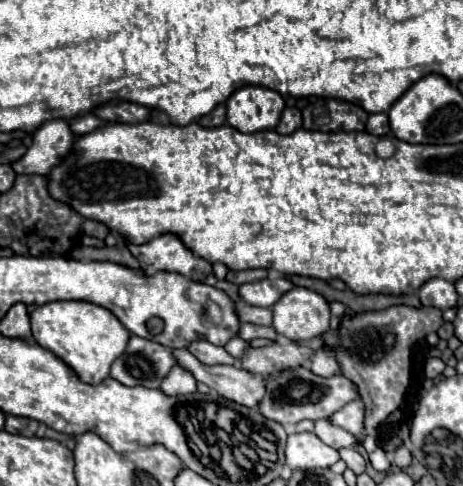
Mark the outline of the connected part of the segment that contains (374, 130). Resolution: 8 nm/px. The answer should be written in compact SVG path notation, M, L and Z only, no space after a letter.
M374 113L368 117L368 123L366 123L366 131L372 133L372 135L378 135L378 137L384 137L390 133L390 125L388 125L388 115L386 113Z

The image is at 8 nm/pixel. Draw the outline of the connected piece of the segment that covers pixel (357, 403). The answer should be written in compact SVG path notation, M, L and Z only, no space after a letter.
M362 399L350 401L346 407L332 413L328 417L328 421L332 425L338 425L338 427L346 429L352 435L360 435L362 433L362 421L364 421L364 403L362 403Z

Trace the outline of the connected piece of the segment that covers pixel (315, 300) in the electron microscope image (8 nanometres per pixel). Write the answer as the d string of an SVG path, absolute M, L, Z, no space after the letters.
M294 287L272 305L272 327L278 335L302 343L318 337L330 325L330 309L322 295Z

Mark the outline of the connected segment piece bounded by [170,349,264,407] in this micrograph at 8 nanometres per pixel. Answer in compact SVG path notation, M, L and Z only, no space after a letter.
M170 349L176 363L190 371L196 381L206 383L210 389L220 393L222 397L236 401L246 407L258 407L260 397L264 397L264 379L252 373L244 373L244 369L236 365L204 365L200 363L188 349Z

